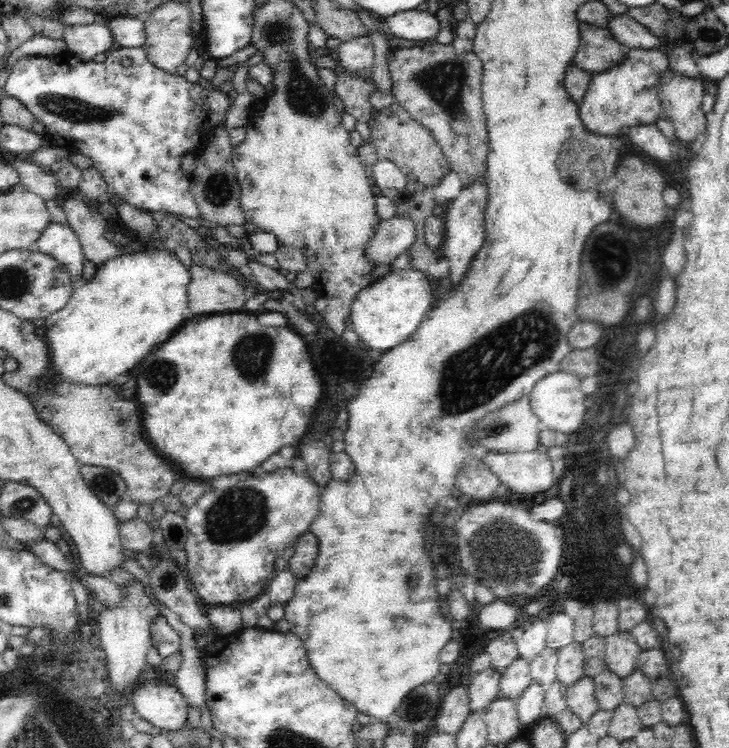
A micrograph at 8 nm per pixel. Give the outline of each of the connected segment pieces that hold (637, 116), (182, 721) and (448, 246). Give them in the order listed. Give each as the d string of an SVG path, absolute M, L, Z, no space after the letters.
M626 49L624 60L616 66L612 66L607 72L592 73L588 90L584 94L583 102L579 104L580 119L589 132L604 136L627 135L626 130L632 126L651 126L655 124L663 115L663 103L657 92L657 82L668 69L668 54L660 49Z
M154 676L132 688L130 700L136 704L135 712L154 727L176 732L187 725L188 703L176 685Z
M486 178L481 179L480 182L475 183L468 189L462 189L462 192L458 194L458 198L454 198L450 202L448 212L446 212L446 220L444 226L446 226L446 238L439 251L440 256L446 256L449 266L449 276L454 284L454 288L458 288L460 282L466 276L468 266L470 262L474 261L476 254L484 246L486 238L485 227L485 206L487 205L488 198L488 186L486 186Z

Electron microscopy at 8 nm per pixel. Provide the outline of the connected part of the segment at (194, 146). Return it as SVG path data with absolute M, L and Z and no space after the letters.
M142 46L137 47L115 47L112 48L106 60L103 62L95 62L90 59L89 61L82 61L82 59L76 57L74 53L66 50L63 53L57 55L36 55L36 56L24 56L16 61L11 66L11 72L3 87L6 93L20 99L20 102L24 104L27 110L32 112L34 119L43 123L46 127L45 137L52 142L53 145L73 150L84 156L91 158L93 167L106 181L108 185L107 194L109 200L113 202L127 202L134 205L136 208L153 211L156 213L170 213L173 215L187 216L190 218L197 218L199 216L199 208L196 204L194 195L190 192L190 177L187 177L182 171L182 158L187 154L193 154L200 156L200 150L204 146L208 145L208 140L212 138L214 130L218 126L225 127L226 112L230 109L230 98L220 92L220 90L206 90L202 88L200 84L192 84L184 77L176 73L170 73L170 71L164 71L156 65L152 65L152 62L148 61L148 52Z

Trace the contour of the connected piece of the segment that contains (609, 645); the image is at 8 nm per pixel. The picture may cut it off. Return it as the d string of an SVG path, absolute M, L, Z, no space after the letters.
M618 631L605 637L605 664L607 669L622 679L638 669L642 650L631 631Z

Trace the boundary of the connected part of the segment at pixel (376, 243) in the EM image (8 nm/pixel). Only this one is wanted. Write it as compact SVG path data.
M394 215L381 220L369 242L368 259L378 266L390 264L415 244L416 226L410 216Z

